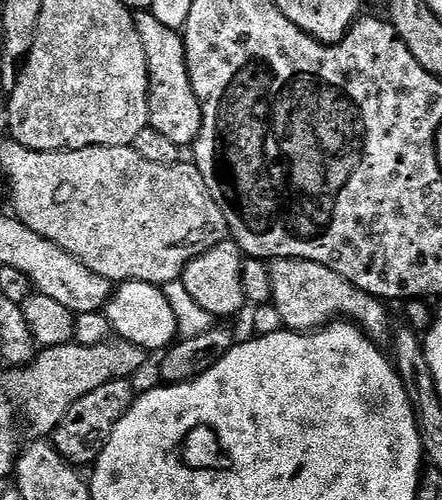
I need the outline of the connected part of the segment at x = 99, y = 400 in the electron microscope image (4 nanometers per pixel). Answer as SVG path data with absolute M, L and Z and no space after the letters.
M127 379L110 381L106 385L102 385L102 389L94 389L94 393L86 393L86 397L82 397L82 401L74 401L74 405L70 405L66 417L62 417L58 429L53 431L50 436L52 446L67 463L73 465L95 464L102 449L106 449L106 441L110 441L118 421L122 421L122 417L130 410L137 398L138 391L135 391L131 387L132 385Z

